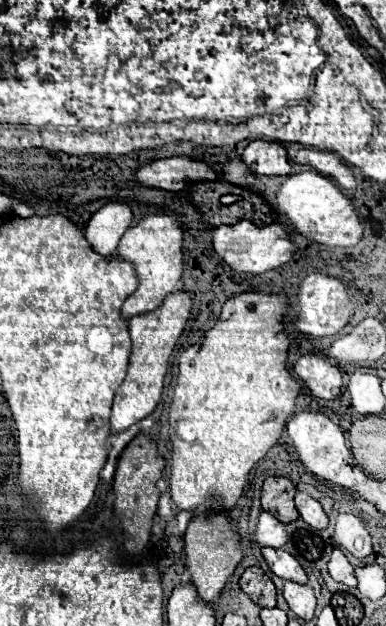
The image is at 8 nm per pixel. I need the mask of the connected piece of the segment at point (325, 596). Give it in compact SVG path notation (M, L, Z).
M298 519L286 525L286 533L288 541L284 545L284 551L288 551L304 567L310 587L314 589L314 593L318 593L318 609L326 607L336 593L346 591L344 585L328 577L326 569L328 557L334 549L332 525L328 529L318 531L306 525L302 519Z

